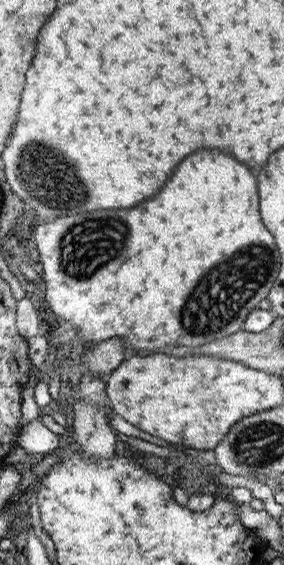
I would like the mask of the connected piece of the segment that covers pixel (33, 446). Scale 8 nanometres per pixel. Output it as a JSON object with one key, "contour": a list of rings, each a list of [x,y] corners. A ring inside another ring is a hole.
{"contour":[[[39,418],[26,422],[18,438],[19,446],[30,456],[52,452],[59,442],[58,434],[49,430]]]}

